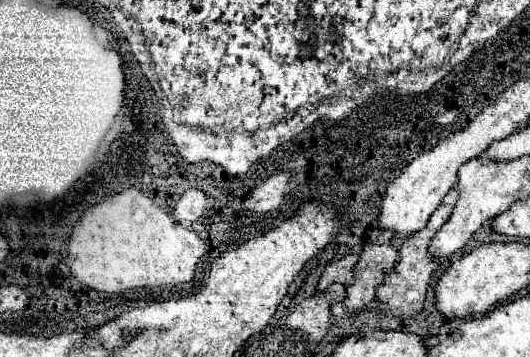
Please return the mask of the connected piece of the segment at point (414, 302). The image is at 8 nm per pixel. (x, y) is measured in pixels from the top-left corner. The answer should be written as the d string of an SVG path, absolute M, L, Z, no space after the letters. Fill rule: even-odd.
M458 190L448 192L444 200L446 200L446 206L444 206L444 208L438 206L438 208L432 212L432 216L430 216L426 228L414 232L412 236L408 236L408 238L402 242L402 246L400 246L400 260L398 260L396 266L386 274L384 282L380 284L380 288L378 288L378 292L376 292L376 298L378 298L380 302L386 302L388 308L392 310L392 314L396 314L396 316L412 318L412 316L416 316L416 312L422 310L422 304L424 304L424 298L426 298L428 282L430 282L432 274L440 268L440 260L434 260L434 258L430 256L430 252L428 252L430 240L432 240L432 236L438 232L438 230L436 230L436 212L438 212L438 218L440 218L442 224L444 224L444 222L448 220L448 216L452 214L452 208L454 208L454 204L456 204L456 200L458 200Z

